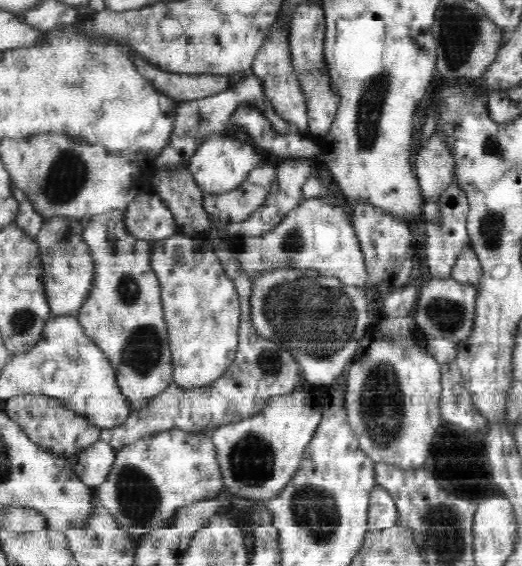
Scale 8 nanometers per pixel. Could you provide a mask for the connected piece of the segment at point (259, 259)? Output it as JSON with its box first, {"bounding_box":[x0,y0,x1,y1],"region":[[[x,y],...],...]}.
{"bounding_box":[230,197,369,287],"region":[[[328,197],[304,199],[270,233],[262,237],[230,236],[230,243],[237,252],[237,265],[250,281],[272,267],[310,267],[320,271],[322,277],[336,277],[344,284],[361,287],[369,277],[349,206]]]}

